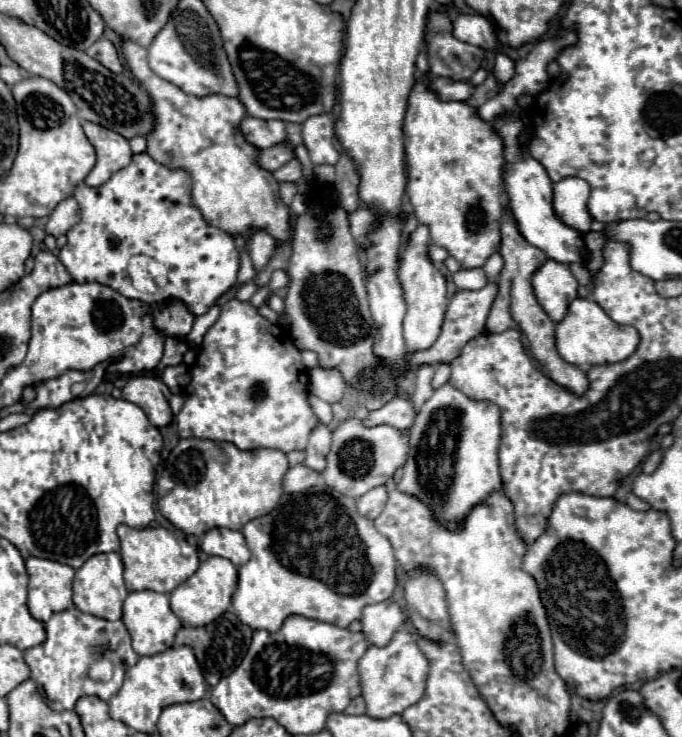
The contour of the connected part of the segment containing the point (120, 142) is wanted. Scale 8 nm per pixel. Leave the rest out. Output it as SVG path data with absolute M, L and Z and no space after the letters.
M83 120L83 130L93 144L97 152L97 164L85 178L87 186L101 186L111 178L113 172L125 168L131 162L131 148L127 138L123 138L119 132L113 132L109 128L103 128L101 124Z

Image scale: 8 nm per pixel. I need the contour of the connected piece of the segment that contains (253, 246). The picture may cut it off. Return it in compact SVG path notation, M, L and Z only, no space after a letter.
M261 228L257 232L251 232L251 236L247 238L247 244L245 244L245 250L253 262L255 272L261 272L267 268L269 260L273 258L273 254L277 250L277 240L265 228Z

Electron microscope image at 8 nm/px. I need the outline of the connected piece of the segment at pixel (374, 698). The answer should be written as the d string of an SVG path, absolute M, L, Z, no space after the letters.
M399 630L387 646L383 648L369 646L365 656L361 658L359 662L359 678L363 688L361 696L365 698L367 714L371 718L391 718L421 700L429 674L429 662L419 650L417 640L419 640L417 634Z

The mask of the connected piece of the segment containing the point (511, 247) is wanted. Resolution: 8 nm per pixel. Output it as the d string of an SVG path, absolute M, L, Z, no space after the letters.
M509 208L505 210L505 216L501 218L501 248L499 248L499 254L503 256L505 266L503 266L499 280L497 280L499 292L497 292L497 298L495 298L491 312L489 312L489 318L487 318L487 330L489 332L505 332L509 328L519 330L521 340L523 340L529 356L533 358L533 362L539 366L539 370L545 376L549 376L551 380L555 380L557 384L561 384L561 386L565 384L567 390L571 390L575 394L583 394L589 386L587 374L579 366L573 366L559 356L559 352L555 348L555 322L545 314L545 310L539 306L539 302L533 294L531 276L537 270L537 266L541 266L541 262L547 260L547 256L545 256L543 250L531 246L521 236Z

